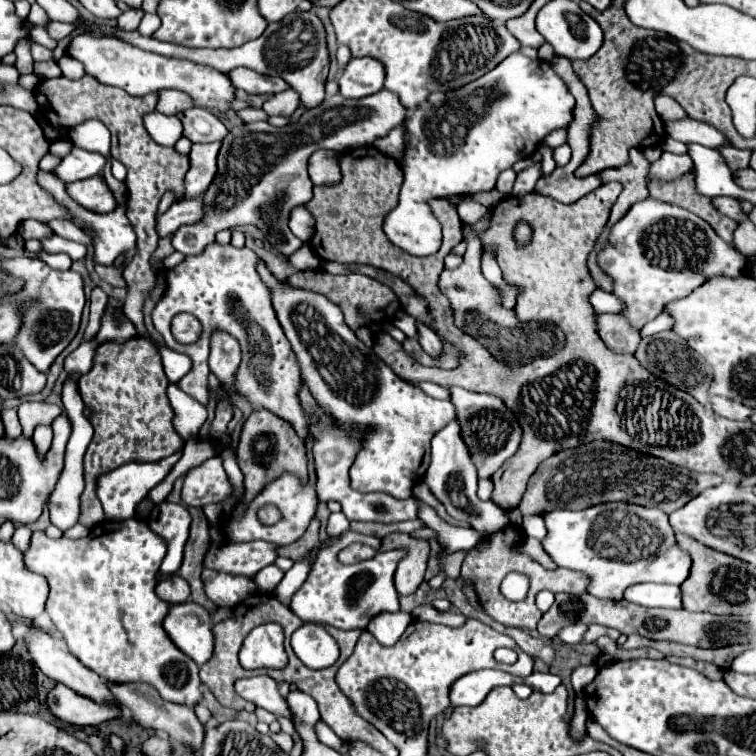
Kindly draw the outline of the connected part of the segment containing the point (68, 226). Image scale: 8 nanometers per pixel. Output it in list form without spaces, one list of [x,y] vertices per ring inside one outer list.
[[[54,219],[54,221],[50,221],[48,225],[56,231],[56,235],[92,247],[92,239],[90,239],[90,237],[76,225],[76,223],[72,223],[72,221],[64,221],[64,219]]]

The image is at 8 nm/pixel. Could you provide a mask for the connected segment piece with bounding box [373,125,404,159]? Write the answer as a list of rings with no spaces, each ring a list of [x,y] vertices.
[[[404,125],[390,131],[390,135],[377,139],[373,145],[382,153],[398,159],[404,153]]]

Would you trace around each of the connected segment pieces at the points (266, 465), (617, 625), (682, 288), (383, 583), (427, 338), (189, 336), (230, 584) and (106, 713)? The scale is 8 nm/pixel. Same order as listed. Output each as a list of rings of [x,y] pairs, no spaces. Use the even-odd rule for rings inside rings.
[[[256,409],[242,425],[238,449],[236,449],[238,465],[244,473],[244,487],[246,487],[246,501],[258,495],[268,481],[274,481],[282,471],[290,471],[298,475],[302,481],[308,473],[308,457],[306,457],[306,443],[296,435],[292,425],[268,409]]]
[[[558,593],[554,605],[542,615],[538,623],[538,633],[552,639],[558,635],[558,631],[572,623],[600,623],[612,629],[618,629],[624,635],[640,633],[648,639],[664,639],[664,641],[676,641],[684,645],[696,645],[696,647],[728,647],[728,645],[748,645],[746,637],[746,625],[738,615],[712,615],[712,613],[692,613],[686,609],[648,609],[636,603],[630,603],[626,599],[622,601],[604,601],[592,595],[568,595]]]
[[[644,199],[612,227],[610,247],[598,257],[600,267],[614,279],[614,295],[626,303],[622,311],[634,327],[644,327],[664,305],[686,297],[712,277],[744,275],[746,259],[734,251],[698,215],[664,201]]]
[[[346,531],[340,541],[322,549],[318,553],[316,561],[314,561],[314,567],[310,569],[308,579],[294,593],[292,603],[290,603],[290,609],[302,621],[332,625],[332,627],[338,627],[338,629],[364,629],[374,615],[384,613],[384,611],[398,611],[400,609],[398,591],[394,587],[394,571],[396,571],[396,565],[402,559],[404,553],[400,549],[396,549],[396,551],[378,553],[374,559],[360,561],[356,565],[338,563],[336,555],[352,543],[366,543],[374,549],[380,547],[378,537],[368,537],[368,535],[362,535],[362,533]],[[360,577],[368,577],[368,579],[360,579]]]
[[[418,323],[418,343],[422,345],[422,349],[428,355],[438,357],[442,353],[442,343],[440,343],[438,335],[428,325],[424,325],[424,323]]]
[[[178,313],[172,319],[172,335],[178,343],[182,343],[182,345],[196,343],[200,339],[200,333],[202,333],[202,323],[194,315]]]
[[[208,567],[202,571],[202,583],[206,595],[212,599],[212,603],[216,603],[216,607],[234,607],[236,603],[244,601],[244,597],[258,593],[254,577],[232,575]]]
[[[56,685],[50,691],[48,709],[58,719],[72,725],[98,725],[102,721],[110,721],[122,715],[122,707],[112,709],[112,705],[96,705],[96,701],[80,697],[80,693],[68,689],[66,685]]]

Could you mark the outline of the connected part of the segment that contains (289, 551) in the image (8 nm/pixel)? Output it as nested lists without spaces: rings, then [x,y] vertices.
[[[314,519],[300,539],[290,545],[286,545],[286,547],[280,547],[278,553],[282,557],[290,557],[290,559],[296,559],[296,561],[302,559],[306,553],[310,553],[320,543],[318,541],[318,529],[320,529],[320,523],[318,523],[318,519]]]

